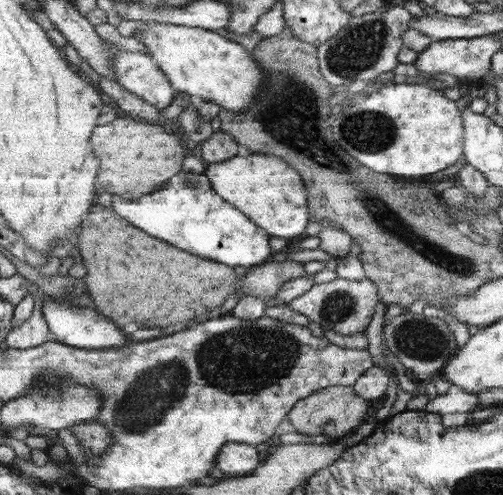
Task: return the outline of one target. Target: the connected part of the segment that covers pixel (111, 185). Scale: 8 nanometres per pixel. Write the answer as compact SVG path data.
M123 115L108 124L96 126L90 142L100 159L101 172L96 182L99 192L110 192L112 196L118 194L126 200L133 199L132 192L134 199L138 199L164 187L184 170L184 158L189 155L175 127Z

